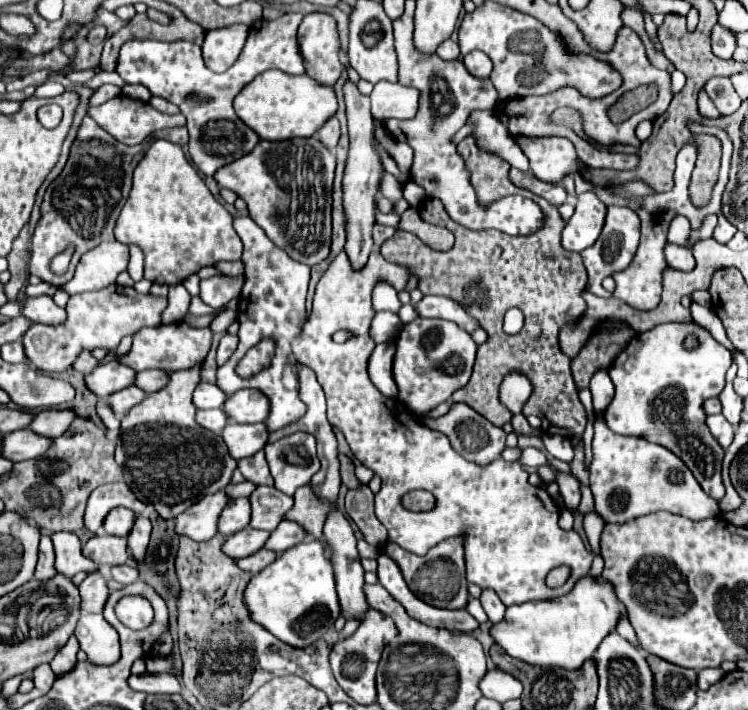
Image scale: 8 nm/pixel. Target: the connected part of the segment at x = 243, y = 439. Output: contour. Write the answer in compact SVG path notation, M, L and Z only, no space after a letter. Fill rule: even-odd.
M228 424L222 432L222 440L234 460L256 454L264 448L268 432L264 424Z

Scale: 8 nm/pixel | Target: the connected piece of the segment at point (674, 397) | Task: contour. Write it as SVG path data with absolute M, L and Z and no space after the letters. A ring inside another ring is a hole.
M660 324L648 332L636 334L610 366L610 378L616 396L604 410L606 426L624 436L642 436L672 450L692 470L702 490L714 500L724 498L722 484L722 446L712 438L706 426L702 402L718 396L726 386L726 372L732 366L732 354L718 344L710 332L696 324ZM694 336L698 344L686 348L686 338Z

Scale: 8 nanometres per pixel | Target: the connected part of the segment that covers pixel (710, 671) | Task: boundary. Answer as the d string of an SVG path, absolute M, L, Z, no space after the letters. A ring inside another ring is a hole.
M706 668L706 670L700 670L698 672L698 688L700 690L706 690L714 682L718 682L722 676L724 676L724 670L722 668Z

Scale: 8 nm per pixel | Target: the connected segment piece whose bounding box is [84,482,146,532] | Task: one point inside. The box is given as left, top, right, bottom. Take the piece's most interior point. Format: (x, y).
(104, 498)

